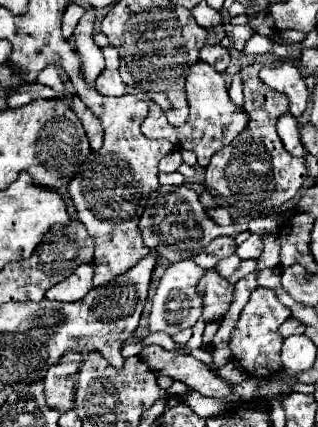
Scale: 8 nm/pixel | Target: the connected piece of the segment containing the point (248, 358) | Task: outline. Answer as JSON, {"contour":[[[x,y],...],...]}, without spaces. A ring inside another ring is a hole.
{"contour":[[[256,288],[248,300],[248,304],[242,308],[240,320],[234,326],[232,338],[230,338],[230,350],[234,354],[234,360],[254,378],[270,378],[276,372],[286,370],[280,362],[280,348],[282,348],[282,336],[278,334],[280,324],[284,324],[290,318],[290,310],[282,306],[276,298],[276,294],[268,288]]]}

